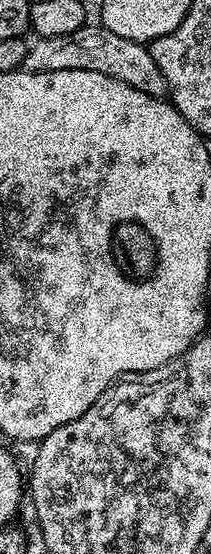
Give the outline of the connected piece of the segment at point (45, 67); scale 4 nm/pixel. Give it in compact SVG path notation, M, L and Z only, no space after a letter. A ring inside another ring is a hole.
M84 25L77 33L65 33L65 37L36 38L28 46L27 56L23 62L24 71L60 71L61 69L85 69L105 73L109 77L117 77L117 81L125 81L125 85L133 85L133 89L141 89L141 93L167 95L165 77L161 77L161 69L157 69L157 61L153 61L150 50L137 41L129 41L125 37L117 37L102 25Z

